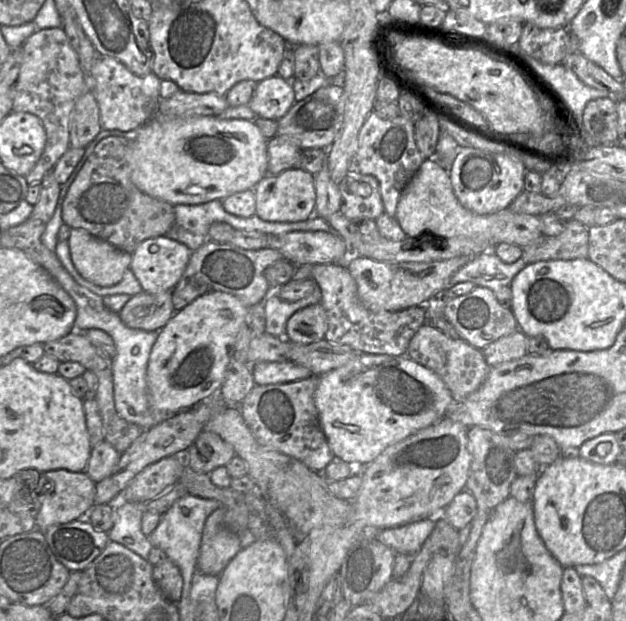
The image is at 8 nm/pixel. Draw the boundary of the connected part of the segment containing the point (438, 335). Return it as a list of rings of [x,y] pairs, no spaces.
[[[425,323],[418,329],[410,340],[406,356],[437,374],[450,390],[454,402],[462,402],[475,392],[486,380],[491,368],[480,349],[462,338],[448,337],[431,323]]]

